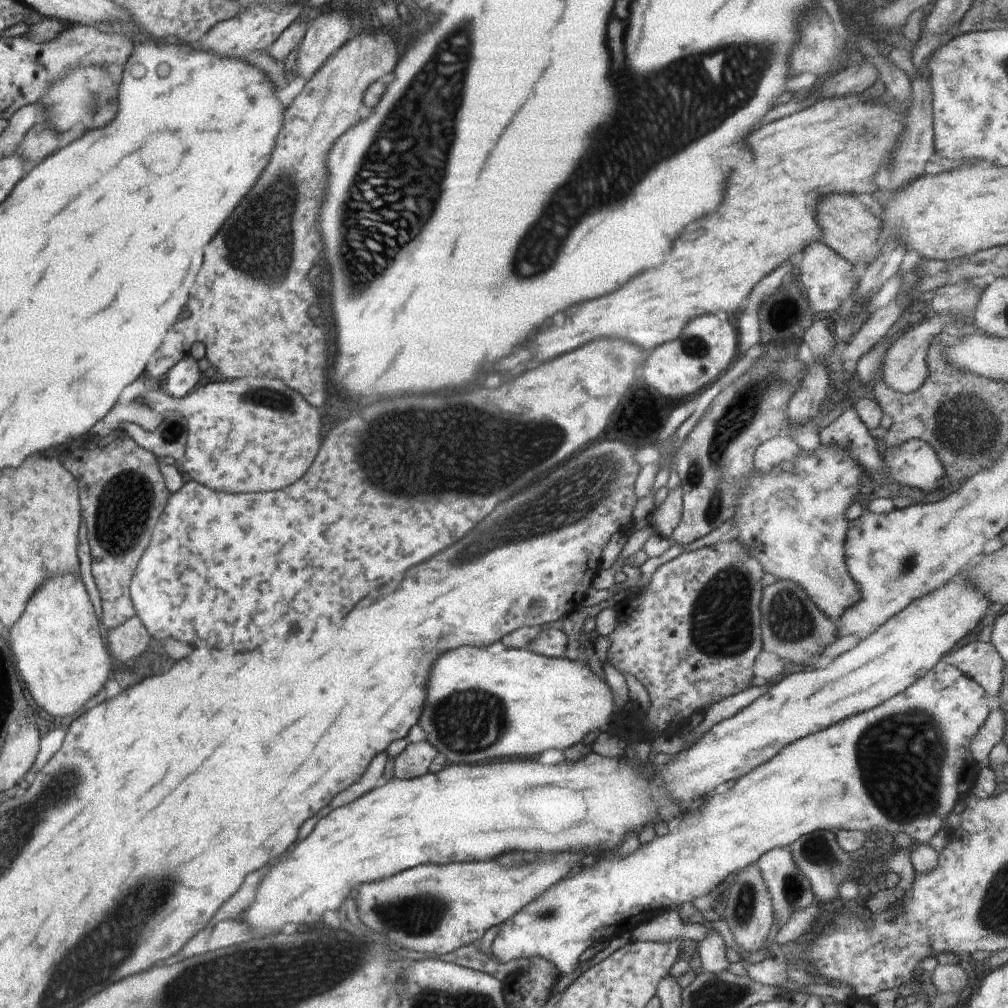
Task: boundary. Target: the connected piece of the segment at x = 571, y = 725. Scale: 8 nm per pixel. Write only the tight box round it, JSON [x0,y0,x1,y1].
[420,646,616,764]

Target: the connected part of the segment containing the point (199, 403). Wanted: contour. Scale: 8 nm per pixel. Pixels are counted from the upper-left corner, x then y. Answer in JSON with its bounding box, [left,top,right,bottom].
[144,376,321,492]

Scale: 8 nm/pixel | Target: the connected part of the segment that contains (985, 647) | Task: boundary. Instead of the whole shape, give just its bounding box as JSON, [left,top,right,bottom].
[950,641,1005,696]

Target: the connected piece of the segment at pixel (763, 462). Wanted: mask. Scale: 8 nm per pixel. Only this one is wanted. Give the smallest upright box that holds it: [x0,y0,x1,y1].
[753,433,801,476]

